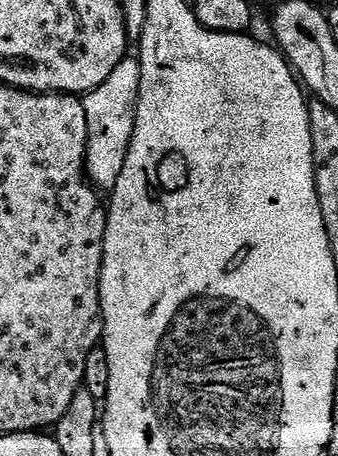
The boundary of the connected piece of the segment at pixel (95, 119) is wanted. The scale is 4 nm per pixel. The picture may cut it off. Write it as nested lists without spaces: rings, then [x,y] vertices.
[[[127,58],[119,62],[115,70],[111,70],[111,75],[107,78],[107,82],[103,82],[103,86],[95,86],[95,90],[86,92],[83,97],[87,110],[85,170],[90,181],[98,189],[111,190],[115,182],[119,182],[119,174],[123,171],[123,162],[127,158],[131,134],[135,130],[140,81],[140,59]]]

